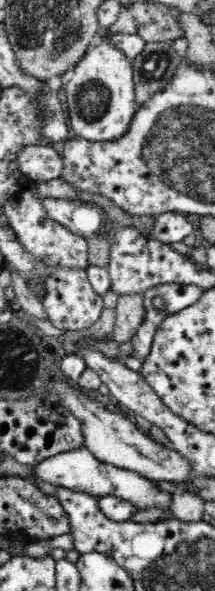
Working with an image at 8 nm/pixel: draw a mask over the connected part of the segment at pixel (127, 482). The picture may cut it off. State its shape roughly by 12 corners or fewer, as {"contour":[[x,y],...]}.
{"contour":[[84,445],[31,467],[30,477],[142,510],[172,494],[148,478],[96,459]]}

